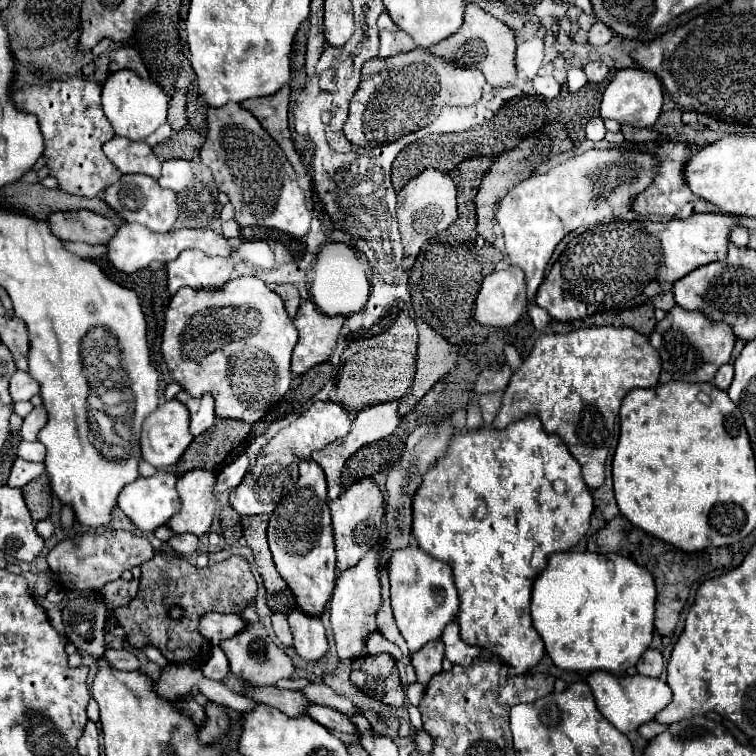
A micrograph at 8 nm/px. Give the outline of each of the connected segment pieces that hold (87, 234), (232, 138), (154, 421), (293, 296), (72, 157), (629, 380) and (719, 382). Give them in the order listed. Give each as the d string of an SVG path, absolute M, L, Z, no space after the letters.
M57 211L47 217L51 233L63 241L83 241L89 245L105 245L117 231L111 219L93 211Z
M227 103L223 107L211 107L207 113L207 139L201 147L201 161L213 171L213 179L217 183L217 189L225 193L235 207L235 221L241 227L249 225L261 225L269 229L277 229L283 233L289 233L293 237L303 237L309 231L311 213L305 205L303 189L297 185L297 175L291 167L291 163L277 163L277 143L275 139L261 127L261 123L239 103Z
M171 399L167 403L159 405L143 421L143 429L141 429L141 455L143 455L145 461L149 461L157 469L175 465L177 459L183 455L183 451L189 447L191 441L193 441L193 435L189 433L189 411L177 399Z
M277 285L277 287L275 287L275 293L285 301L285 309L287 309L289 317L293 319L295 313L297 313L299 301L301 301L297 287L295 287L295 285Z
M53 79L41 85L29 85L15 89L11 101L19 111L33 113L39 121L45 149L43 157L47 159L49 173L57 179L59 189L71 195L97 197L105 187L119 181L121 171L105 157L103 143L115 137L111 123L107 121L101 109L101 87L89 79Z
M591 327L571 331L567 335L541 335L529 357L513 373L503 395L503 407L497 413L493 427L505 429L509 423L523 419L525 415L537 415L543 423L543 429L547 433L559 435L569 453L579 461L587 487L597 489L605 481L605 461L623 397L635 387L655 387L659 381L659 373L659 355L651 347L649 339L627 327Z
M727 363L717 371L717 375L713 379L713 385L719 387L719 389L727 389L731 385L731 381L733 381L733 365Z

